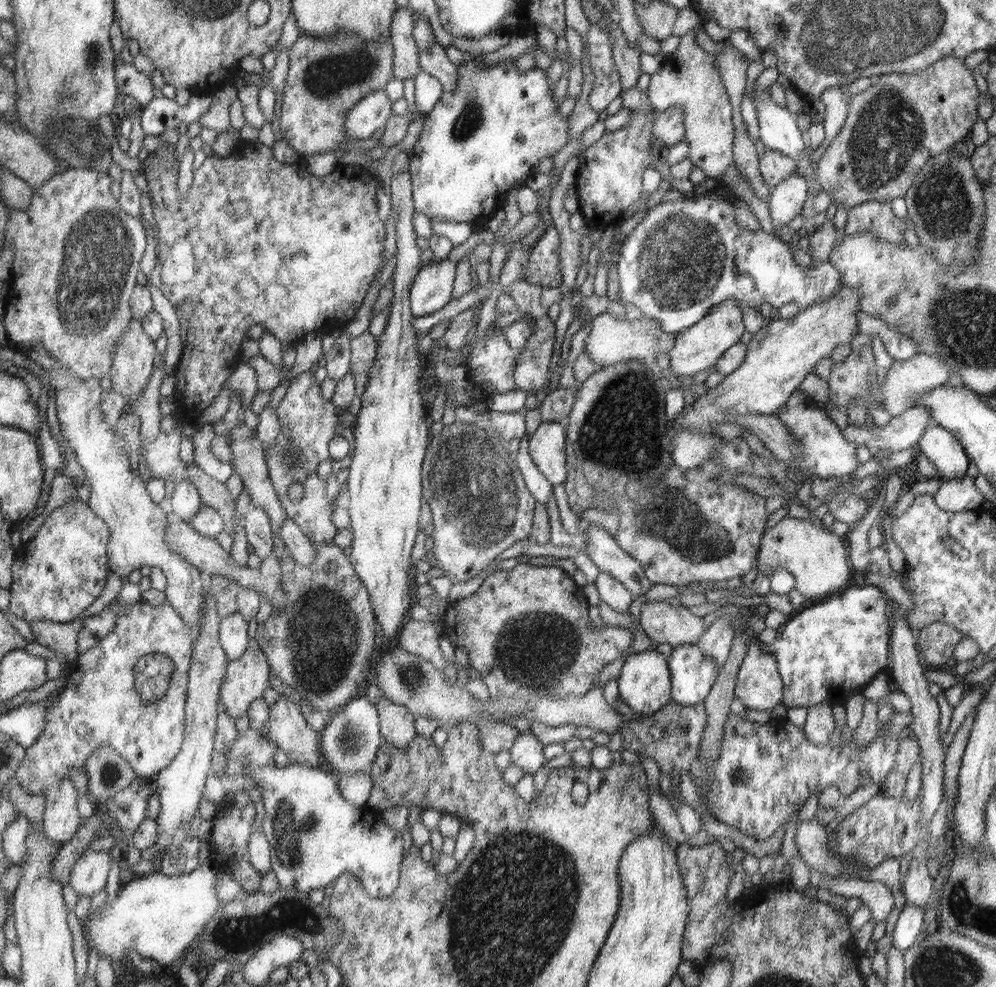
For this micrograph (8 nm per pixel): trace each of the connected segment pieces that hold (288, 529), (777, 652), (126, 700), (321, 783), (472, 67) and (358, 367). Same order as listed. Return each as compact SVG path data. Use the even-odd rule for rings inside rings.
M286 517L286 521L282 523L279 538L285 544L285 550L294 557L294 561L299 565L310 565L314 561L314 557L316 557L314 543L290 517Z
M852 585L850 588L846 588L838 594L829 596L826 601L817 603L804 609L798 616L789 620L789 622L782 626L778 638L772 642L772 644L764 643L762 649L766 653L770 653L776 657L778 668L780 669L781 679L784 681L784 703L788 707L813 707L816 704L828 703L831 705L843 705L848 697L856 692L854 690L860 690L864 684L868 684L880 672L884 670L884 666L889 664L889 656L886 656L890 652L890 610L886 606L886 598L882 596L882 590L879 586L866 585L858 587Z
M117 597L106 606L114 611L115 629L106 634L99 644L78 655L74 664L66 672L62 688L57 691L46 705L46 726L44 732L32 746L26 749L26 754L18 766L17 780L25 792L31 795L45 794L44 831L49 840L69 842L84 819L78 812L78 790L70 779L72 767L80 770L97 750L102 747L112 747L130 766L138 777L153 779L160 771L173 762L176 753L182 747L184 731L186 731L186 693L188 670L192 662L193 645L196 643L195 631L180 616L180 613L168 602L152 606L142 600L135 604L120 602ZM146 654L165 654L174 661L174 674L168 693L158 702L150 702L148 706L140 700L136 692L134 667L138 659Z
M292 763L284 768L278 765L252 768L246 770L244 778L249 776L262 788L265 816L261 828L271 845L271 869L280 887L308 895L311 890L324 890L343 875L353 875L364 885L370 897L384 899L393 896L400 880L402 836L368 805L357 806L346 800L337 784L338 777L332 771L324 766Z
M473 56L456 67L458 88L444 94L425 116L420 140L410 154L409 169L416 212L444 222L470 224L480 214L490 214L490 208L496 208L498 202L504 200L504 192L508 192L516 182L524 182L542 157L558 154L568 142L570 122L568 118L562 120L554 108L545 70L533 68L521 72L514 58L500 60L496 66L480 68Z
M368 331L351 337L351 374L355 377L357 398L366 391L370 370L374 367L379 352L379 340Z

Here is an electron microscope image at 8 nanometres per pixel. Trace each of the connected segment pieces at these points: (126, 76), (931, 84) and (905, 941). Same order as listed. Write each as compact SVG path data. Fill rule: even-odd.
M118 64L117 85L124 94L133 96L142 108L153 99L155 87L151 77L140 72L133 64Z
M952 56L920 73L880 75L874 85L852 95L844 126L823 152L814 170L814 179L836 201L836 206L848 209L870 200L890 202L902 198L929 159L950 151L969 134L977 122L980 94L972 69L962 59Z
M906 903L892 930L893 946L905 952L913 947L924 928L924 910L922 907Z

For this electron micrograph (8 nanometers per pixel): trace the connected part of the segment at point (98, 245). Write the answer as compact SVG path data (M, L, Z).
M74 168L68 169L60 175L54 175L50 182L33 190L32 201L26 209L13 208L10 215L10 230L6 231L6 244L14 246L15 262L13 264L12 275L9 279L12 291L6 297L5 302L10 304L6 315L6 324L9 336L14 345L26 347L38 347L48 350L60 365L64 365L74 377L81 380L101 380L104 375L112 371L112 355L114 347L120 343L125 332L128 332L128 318L130 318L130 294L136 286L136 276L140 270L140 258L144 256L146 250L146 230L140 224L140 219L130 218L122 207L118 206L118 200L110 194L110 175L100 173L96 169Z

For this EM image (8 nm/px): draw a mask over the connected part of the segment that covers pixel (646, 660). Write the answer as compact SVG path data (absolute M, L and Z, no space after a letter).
M647 649L632 653L621 662L620 676L614 682L619 690L619 698L626 702L631 712L653 718L672 701L672 670L669 668L668 657L656 650Z

